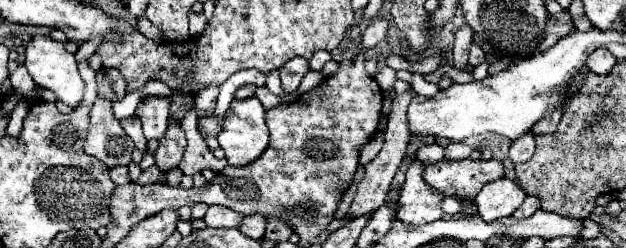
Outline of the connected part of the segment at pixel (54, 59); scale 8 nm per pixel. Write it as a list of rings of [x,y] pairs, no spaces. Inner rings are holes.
[[[34,35],[28,43],[26,43],[26,61],[24,61],[30,77],[34,79],[36,85],[54,91],[62,103],[76,107],[82,101],[84,95],[84,81],[78,73],[78,65],[72,53],[66,51],[64,43],[50,39],[50,35]]]

